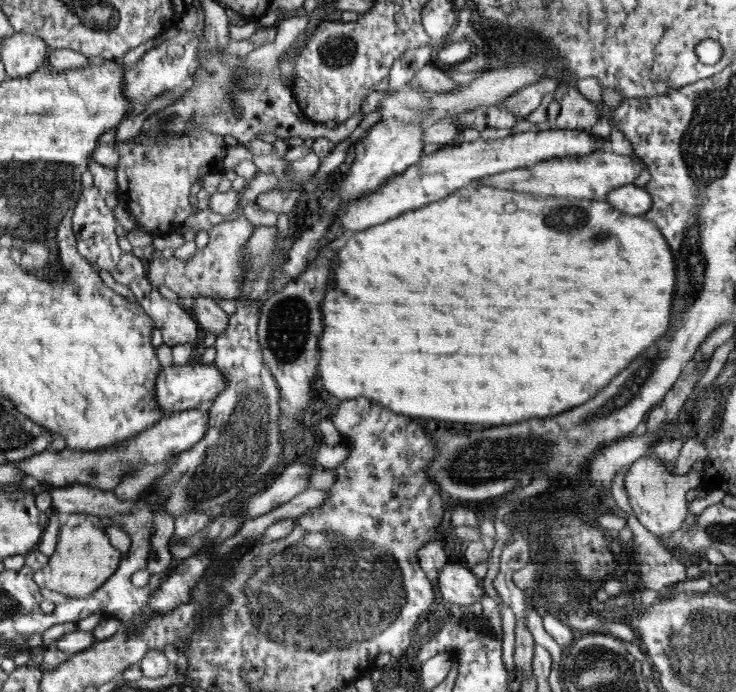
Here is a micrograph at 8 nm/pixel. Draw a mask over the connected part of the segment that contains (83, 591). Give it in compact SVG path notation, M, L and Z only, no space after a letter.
M74 513L63 518L58 532L58 545L49 557L47 566L37 568L33 579L38 586L60 592L70 598L88 598L96 593L102 585L118 570L120 550L114 550L106 532L104 524L92 514Z

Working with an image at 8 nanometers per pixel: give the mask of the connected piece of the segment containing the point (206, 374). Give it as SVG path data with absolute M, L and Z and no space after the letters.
M214 363L182 366L172 364L162 369L158 377L158 407L161 407L162 411L168 412L168 415L187 409L203 409L214 401L214 398L218 397L218 393L228 384L226 376L218 370L218 366Z

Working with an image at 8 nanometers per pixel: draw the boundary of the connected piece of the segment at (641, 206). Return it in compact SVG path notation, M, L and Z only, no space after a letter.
M634 184L618 186L608 191L606 202L610 203L614 210L626 216L644 216L653 204L650 193Z

